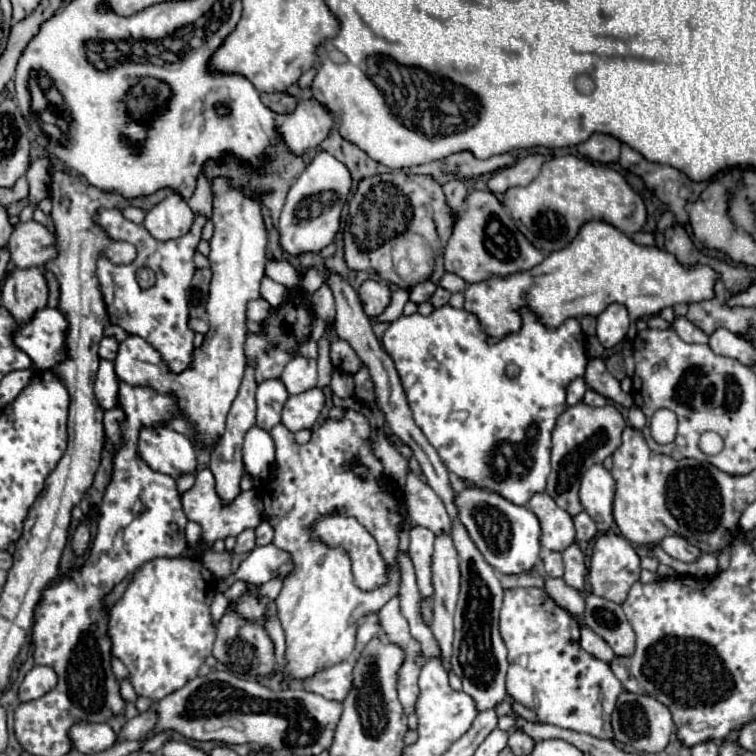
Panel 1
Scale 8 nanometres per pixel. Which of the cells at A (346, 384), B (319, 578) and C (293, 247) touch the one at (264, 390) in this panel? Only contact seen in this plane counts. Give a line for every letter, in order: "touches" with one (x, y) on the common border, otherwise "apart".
A: apart
B: touches (273, 426)
C: apart

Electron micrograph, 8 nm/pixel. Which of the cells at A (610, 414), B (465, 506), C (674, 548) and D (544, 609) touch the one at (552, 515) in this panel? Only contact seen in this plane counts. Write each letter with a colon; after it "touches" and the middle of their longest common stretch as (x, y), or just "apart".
A: touches (557, 504)
B: touches (539, 524)
C: apart
D: apart

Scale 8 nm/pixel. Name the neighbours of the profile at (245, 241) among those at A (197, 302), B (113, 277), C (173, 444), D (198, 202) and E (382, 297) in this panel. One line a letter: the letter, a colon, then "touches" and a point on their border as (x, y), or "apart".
A: touches (208, 291)
B: touches (162, 355)
C: touches (194, 444)
D: touches (211, 200)
E: apart

